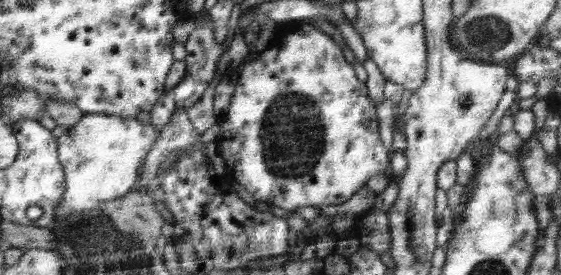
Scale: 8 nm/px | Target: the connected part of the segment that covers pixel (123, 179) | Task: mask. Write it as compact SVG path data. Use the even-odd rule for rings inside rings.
M86 113L74 126L59 130L58 158L65 167L66 193L54 214L53 221L60 221L68 213L74 211L92 210L102 201L124 197L138 178L138 168L144 162L150 148L156 144L160 129L150 124L143 124L136 117L109 115L104 113Z

